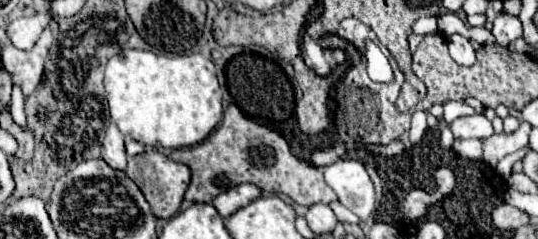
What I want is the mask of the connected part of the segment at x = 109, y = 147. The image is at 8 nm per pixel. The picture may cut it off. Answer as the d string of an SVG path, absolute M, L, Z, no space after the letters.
M109 125L103 145L101 145L101 157L113 167L113 169L125 169L125 145L123 145L123 133L117 129L117 125Z

